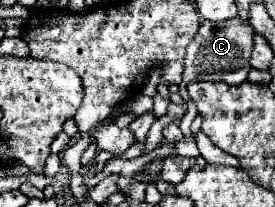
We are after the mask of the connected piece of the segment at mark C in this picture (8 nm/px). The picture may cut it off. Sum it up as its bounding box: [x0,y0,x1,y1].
[183,16,253,88]

